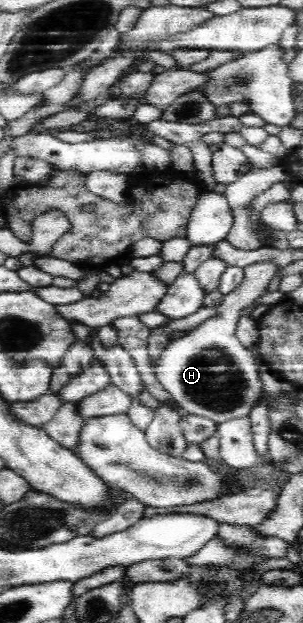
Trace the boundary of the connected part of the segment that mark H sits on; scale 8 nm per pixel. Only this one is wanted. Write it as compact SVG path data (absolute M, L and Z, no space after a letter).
M271 263L246 266L241 284L223 296L217 307L218 315L189 331L187 336L182 334L167 348L167 352L163 352L156 378L185 415L207 418L218 426L236 418L249 417L251 410L261 402L259 359L236 338L236 325L240 313L266 293L276 271L279 268Z

